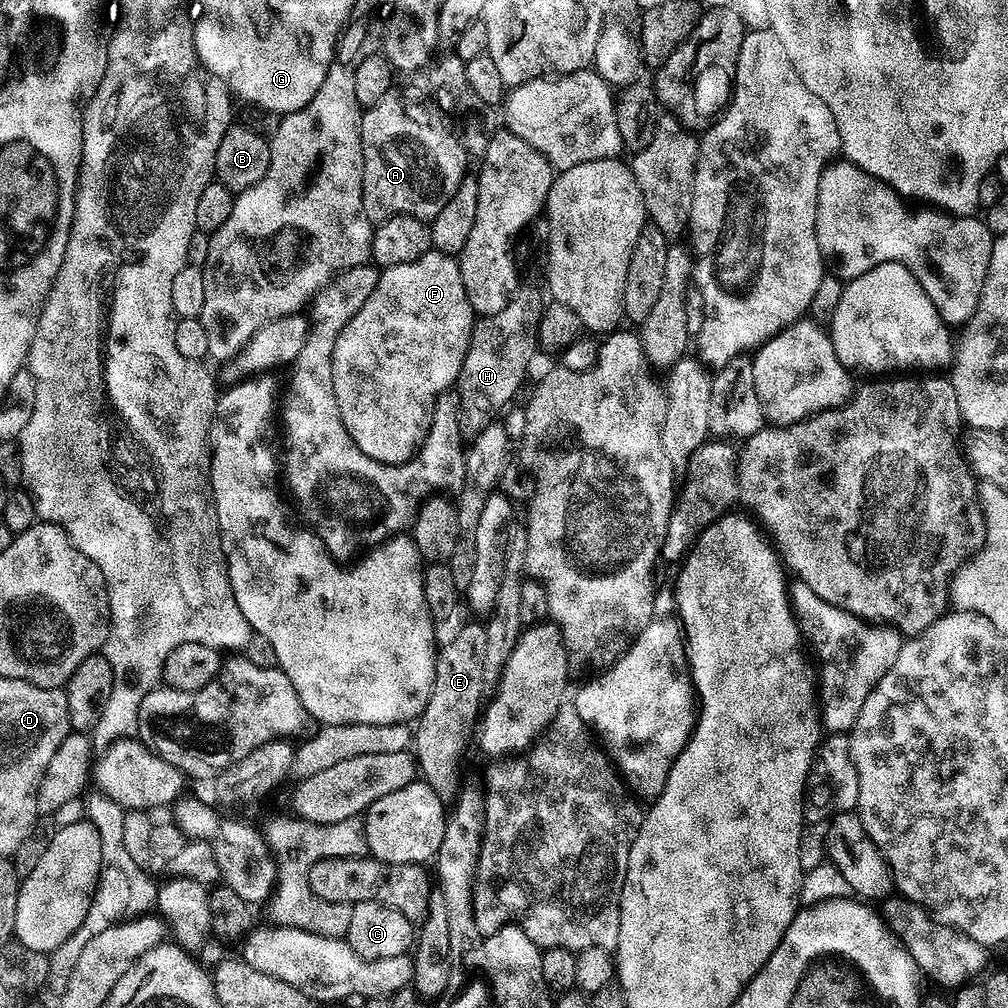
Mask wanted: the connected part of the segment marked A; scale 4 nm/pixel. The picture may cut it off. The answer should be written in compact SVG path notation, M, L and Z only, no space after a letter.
M394 86L374 106L362 112L362 158L364 159L364 189L362 206L373 222L389 220L392 216L416 216L430 222L450 202L450 194L464 181L466 153L456 133L436 101L423 87Z

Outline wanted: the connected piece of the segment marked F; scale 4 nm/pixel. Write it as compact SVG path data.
M433 250L422 254L422 258L418 258L414 262L402 262L402 266L390 266L380 272L378 286L374 286L374 294L370 294L370 298L366 300L366 306L362 306L358 310L358 314L354 314L354 318L350 318L350 322L341 330L332 355L332 381L334 382L334 398L338 402L338 414L346 426L346 434L350 434L350 438L354 438L354 446L358 446L358 450L362 450L362 454L366 454L366 458L374 458L383 464L405 464L411 456L420 451L432 425L436 399L443 392L449 391L460 377L462 362L466 358L466 350L470 346L473 323L474 313L470 306L470 298L466 298L466 286L462 286L460 265L445 252Z

